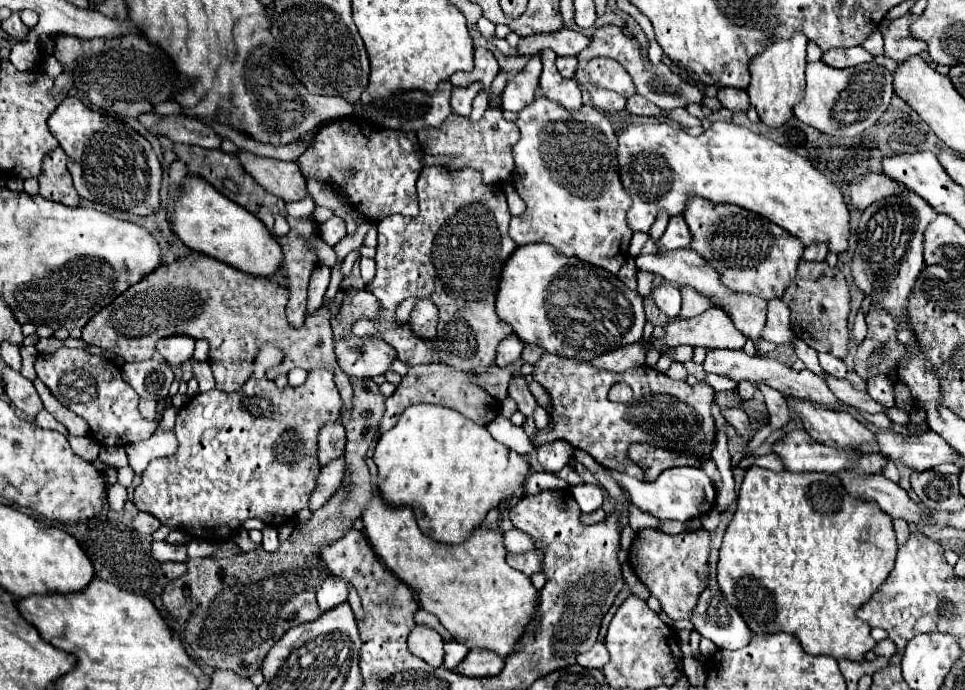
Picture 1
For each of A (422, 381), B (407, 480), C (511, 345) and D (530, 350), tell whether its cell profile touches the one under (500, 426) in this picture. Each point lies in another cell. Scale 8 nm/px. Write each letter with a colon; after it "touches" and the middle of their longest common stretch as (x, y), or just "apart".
A: touches (492, 419)
B: touches (502, 443)
C: apart
D: apart

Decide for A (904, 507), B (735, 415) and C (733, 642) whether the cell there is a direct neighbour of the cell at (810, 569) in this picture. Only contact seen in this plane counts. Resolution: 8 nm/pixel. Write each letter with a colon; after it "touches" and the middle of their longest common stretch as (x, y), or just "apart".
A: touches (863, 498)
B: apart
C: touches (737, 611)

